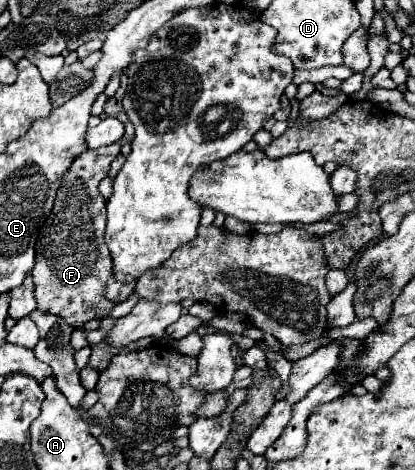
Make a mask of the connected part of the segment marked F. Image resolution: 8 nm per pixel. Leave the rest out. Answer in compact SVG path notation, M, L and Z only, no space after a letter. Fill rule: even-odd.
M127 77L121 79L121 87L111 99L107 99L103 107L103 113L107 117L115 117L124 123L123 138L117 143L99 149L87 149L85 153L81 153L81 157L77 157L71 163L67 175L61 181L53 211L43 223L35 243L37 263L31 271L31 277L35 283L33 293L35 293L37 309L43 313L63 317L75 329L83 327L91 319L107 317L107 313L115 307L113 301L105 299L105 283L113 275L113 269L111 269L111 255L109 255L111 251L107 249L103 239L105 199L99 193L97 185L103 177L107 177L109 165L119 155L122 144L130 143L134 137L135 129L121 107L125 85L127 85Z

